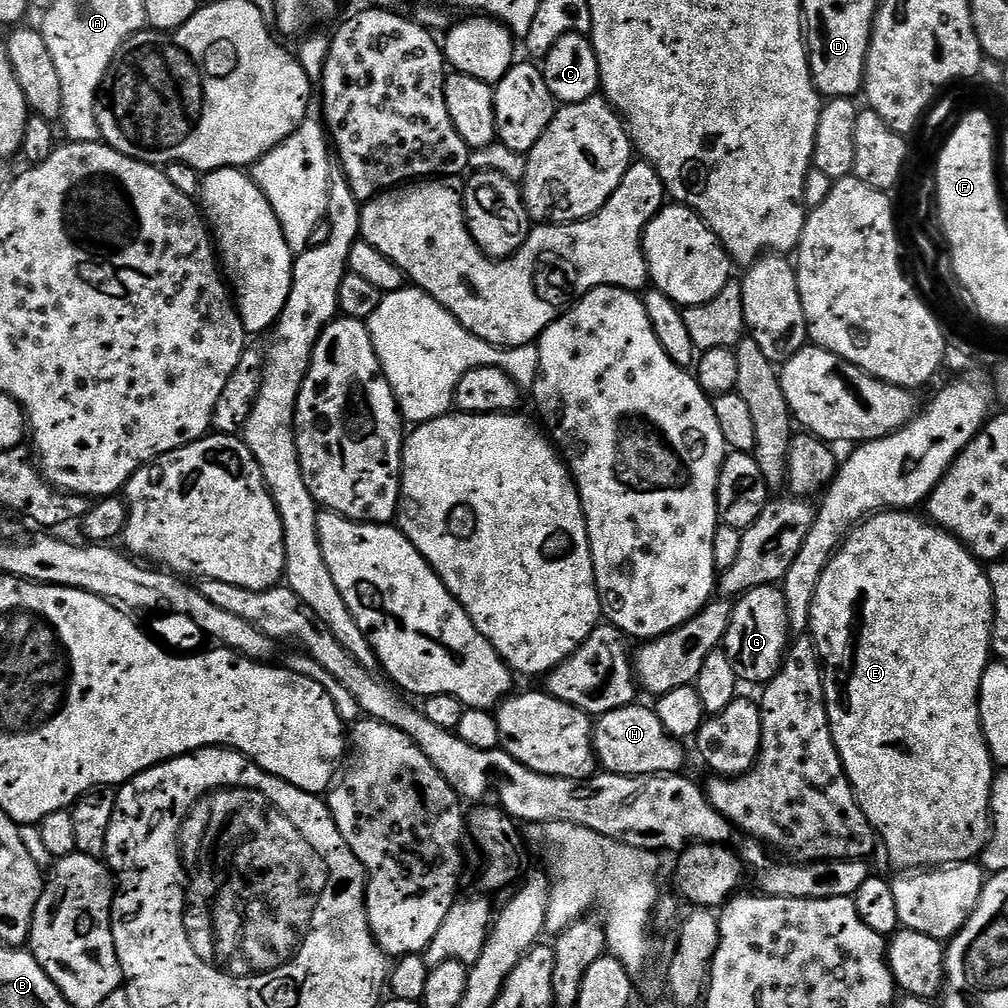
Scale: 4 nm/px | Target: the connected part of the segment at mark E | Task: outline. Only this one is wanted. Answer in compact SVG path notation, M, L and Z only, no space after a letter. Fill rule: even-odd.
M885 510L877 512L859 523L853 528L852 533L844 539L840 549L832 555L832 561L826 566L822 578L818 582L818 590L814 594L814 602L810 610L811 639L814 641L817 652L820 653L820 662L824 673L824 701L828 707L828 725L834 738L834 746L840 755L840 761L848 780L852 784L852 790L856 794L856 801L860 809L866 814L866 818L872 823L882 848L888 851L888 860L896 867L896 870L931 870L937 866L960 864L964 860L976 860L983 852L990 835L990 805L992 802L992 781L994 779L994 761L988 753L988 743L984 740L984 731L980 725L980 687L982 686L982 674L988 668L992 651L992 622L994 619L994 601L992 599L992 583L988 577L985 565L976 557L971 556L968 548L956 536L950 535L945 528L939 528L931 520L923 515L915 516L912 510Z

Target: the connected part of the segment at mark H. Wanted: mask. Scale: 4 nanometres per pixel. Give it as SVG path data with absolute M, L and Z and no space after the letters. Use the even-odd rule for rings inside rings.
M643 702L627 704L618 710L610 710L606 714L595 717L592 729L592 746L596 749L596 759L599 767L606 772L619 776L666 776L681 771L684 764L685 745L672 737L664 729L656 714L655 707L648 708Z

